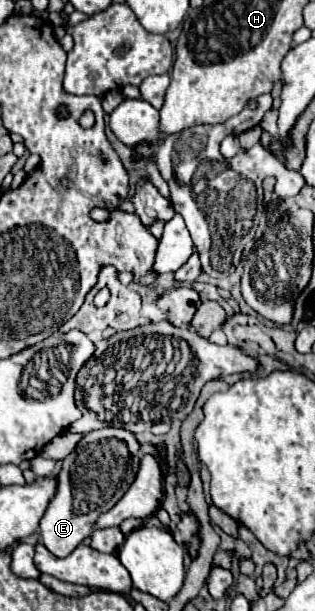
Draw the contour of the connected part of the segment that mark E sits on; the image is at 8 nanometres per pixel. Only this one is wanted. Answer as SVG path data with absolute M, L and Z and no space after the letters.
M102 428L84 434L76 450L64 458L58 474L58 490L40 520L42 544L54 556L70 556L70 552L92 534L100 514L110 510L134 482L138 462L142 458L136 436L122 428Z

